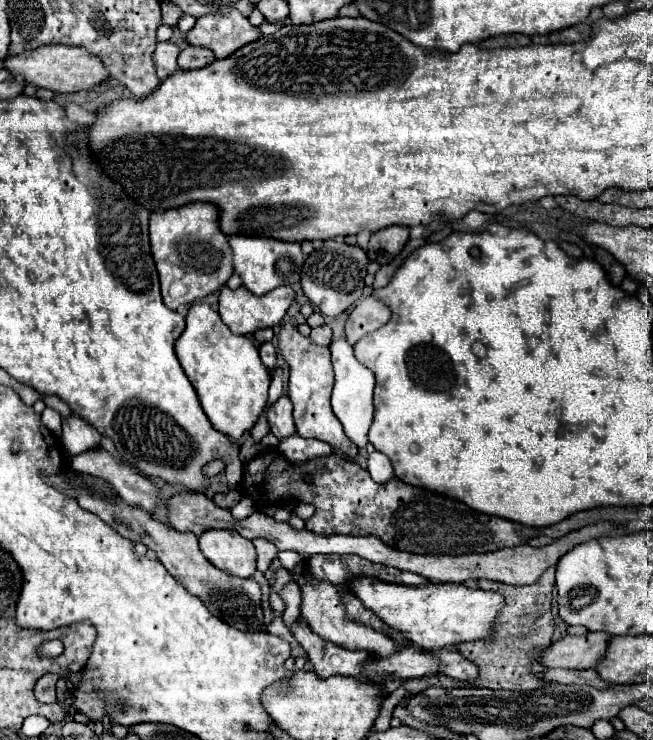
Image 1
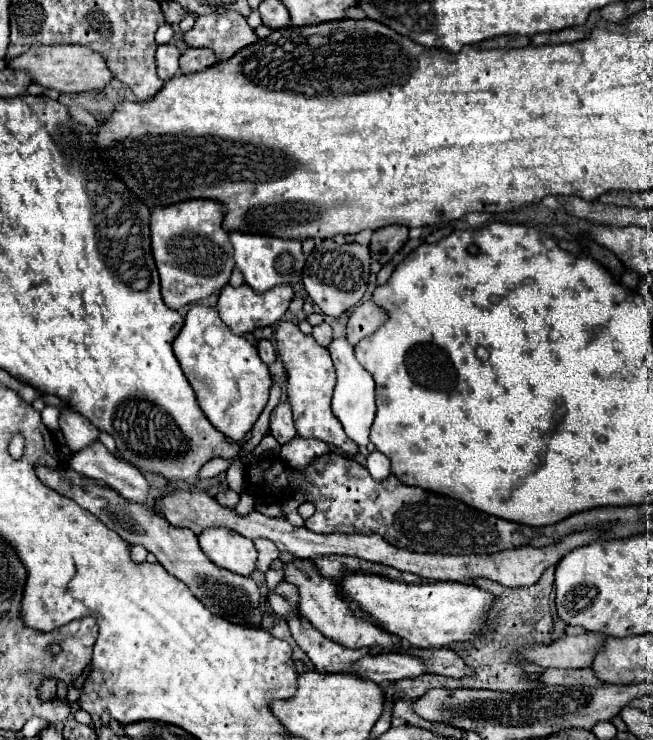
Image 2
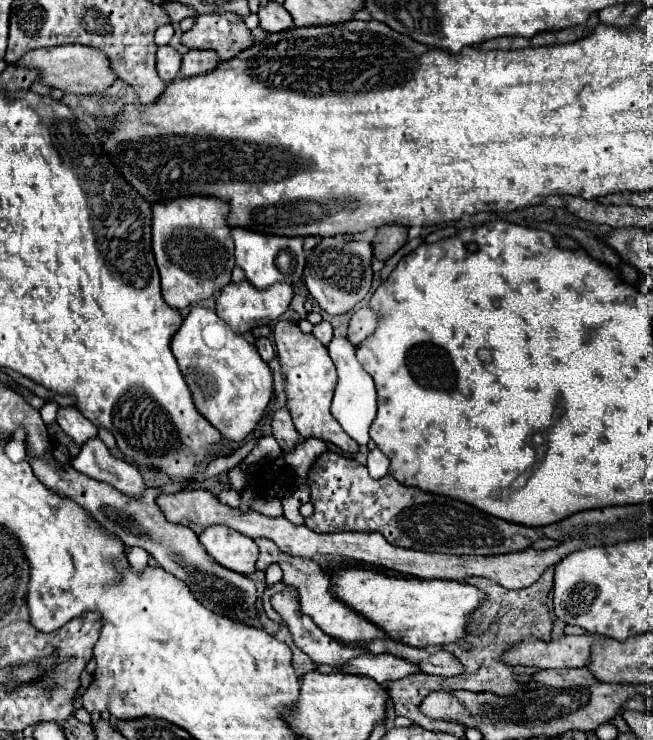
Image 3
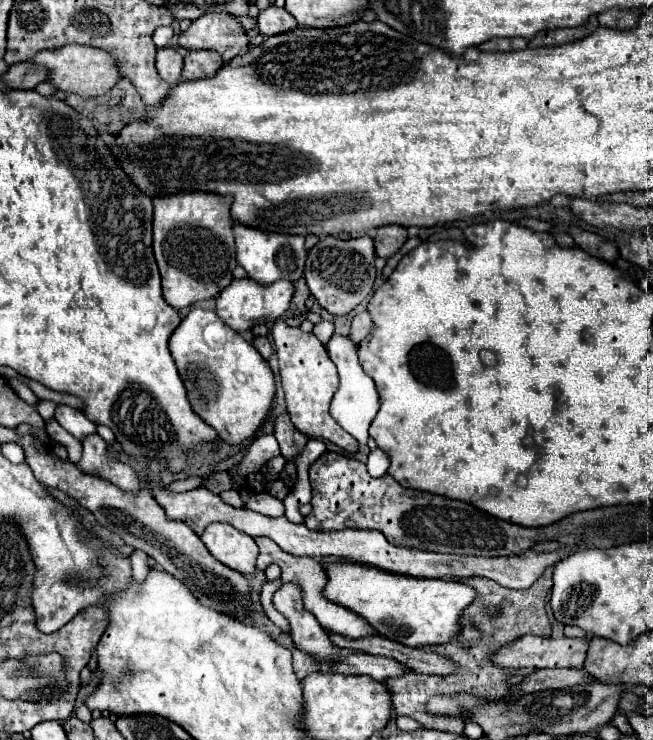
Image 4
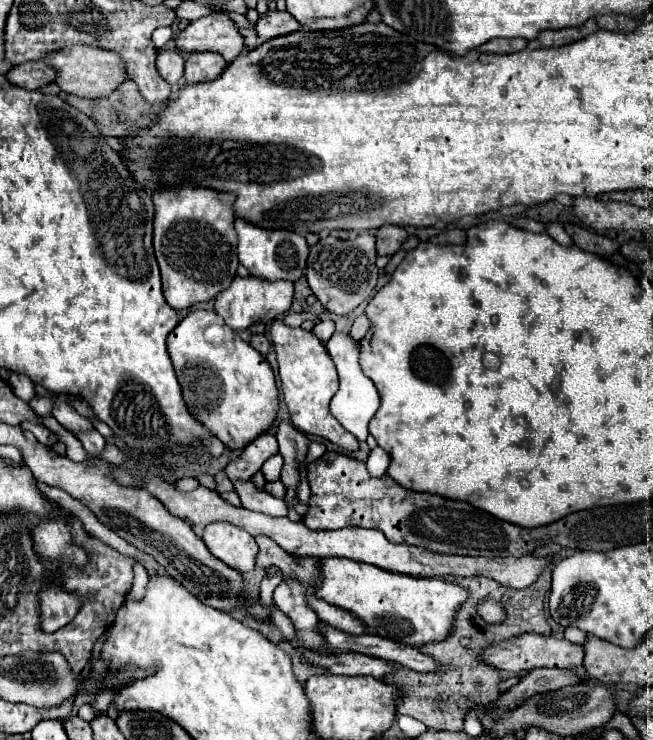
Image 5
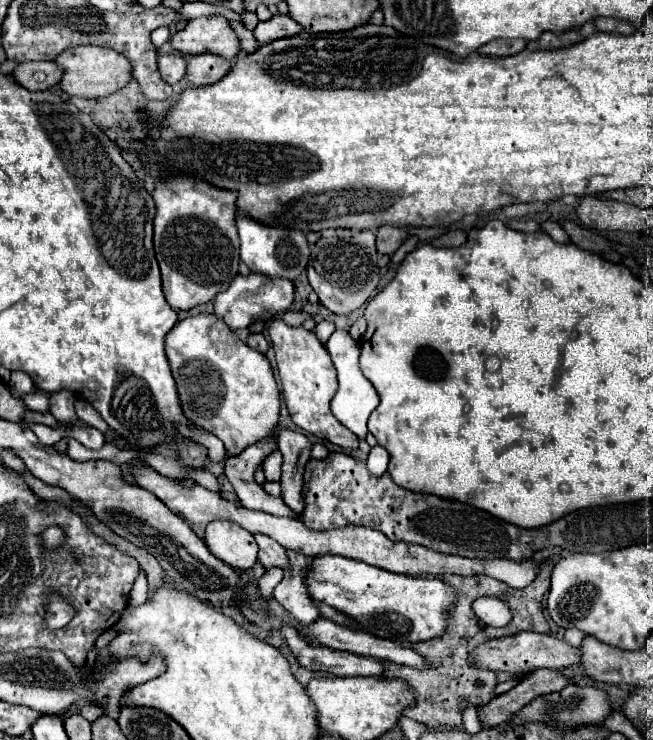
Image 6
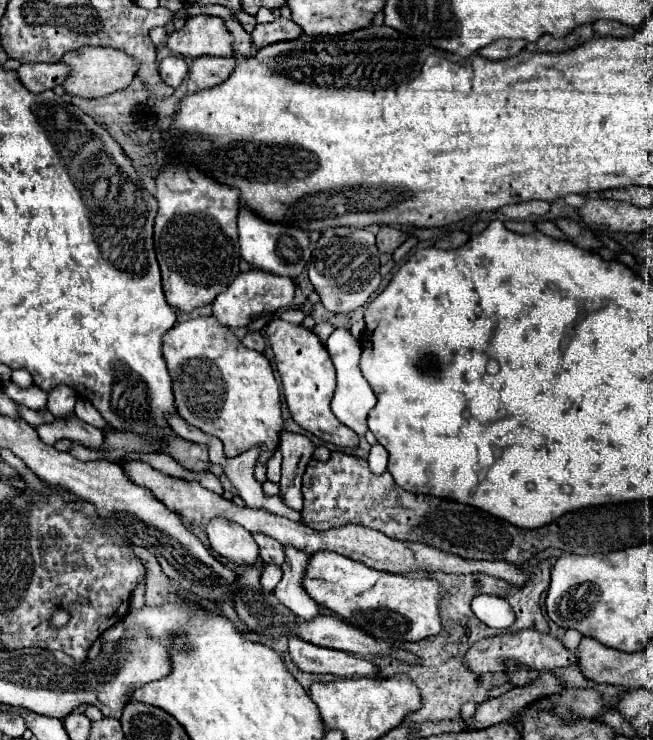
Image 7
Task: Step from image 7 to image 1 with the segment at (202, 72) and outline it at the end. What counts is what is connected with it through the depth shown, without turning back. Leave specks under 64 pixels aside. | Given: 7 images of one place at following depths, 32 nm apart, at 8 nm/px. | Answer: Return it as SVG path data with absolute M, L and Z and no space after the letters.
M186 46L180 56L178 56L178 66L182 70L198 70L214 62L214 54L208 48L198 48L198 46Z

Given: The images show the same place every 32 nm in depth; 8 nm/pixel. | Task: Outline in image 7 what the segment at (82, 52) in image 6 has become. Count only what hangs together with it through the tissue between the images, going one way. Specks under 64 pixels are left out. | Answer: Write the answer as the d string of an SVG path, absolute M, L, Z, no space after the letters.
M92 46L80 48L76 52L64 54L62 62L72 68L70 78L64 82L64 90L72 96L82 96L82 98L100 98L124 90L130 86L130 82L138 72L138 60L134 56L128 56L112 48L92 48Z

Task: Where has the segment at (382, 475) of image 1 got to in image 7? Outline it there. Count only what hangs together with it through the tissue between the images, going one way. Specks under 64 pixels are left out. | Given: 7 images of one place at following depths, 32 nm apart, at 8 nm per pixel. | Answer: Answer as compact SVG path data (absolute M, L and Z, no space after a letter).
M374 444L372 450L370 450L370 456L368 456L368 464L370 464L370 470L374 474L382 474L386 470L386 464L388 464L388 452L382 444Z

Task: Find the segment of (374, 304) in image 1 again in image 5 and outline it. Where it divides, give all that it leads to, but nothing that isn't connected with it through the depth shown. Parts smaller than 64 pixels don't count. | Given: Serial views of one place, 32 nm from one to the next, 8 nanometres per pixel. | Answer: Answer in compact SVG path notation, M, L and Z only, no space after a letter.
M362 314L353 322L349 335L356 342L360 342L364 338L364 334L368 332L368 328L370 328L370 320Z

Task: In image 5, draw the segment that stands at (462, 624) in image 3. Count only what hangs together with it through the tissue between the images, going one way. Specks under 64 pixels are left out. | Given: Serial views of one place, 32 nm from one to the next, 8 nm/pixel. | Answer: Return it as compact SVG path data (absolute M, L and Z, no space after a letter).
M322 558L318 560L318 568L320 568L320 574L314 584L316 596L320 596L322 600L328 600L328 604L344 608L346 612L352 612L366 626L370 634L396 640L398 644L420 646L426 642L444 640L448 632L452 630L454 612L468 598L468 590L458 588L456 584L446 582L442 578L412 578L406 574L390 574L382 568L368 566L364 562L354 562L350 558Z

